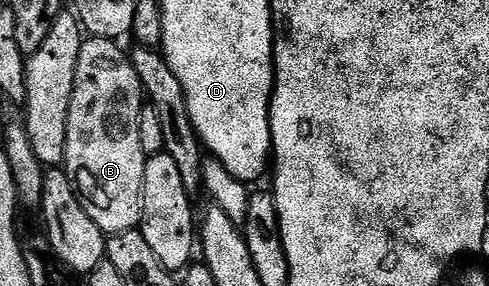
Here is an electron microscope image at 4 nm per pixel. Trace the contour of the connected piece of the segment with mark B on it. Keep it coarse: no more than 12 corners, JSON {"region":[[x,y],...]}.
{"region":[[82,42],[63,170],[106,236],[140,228],[141,82]]}

